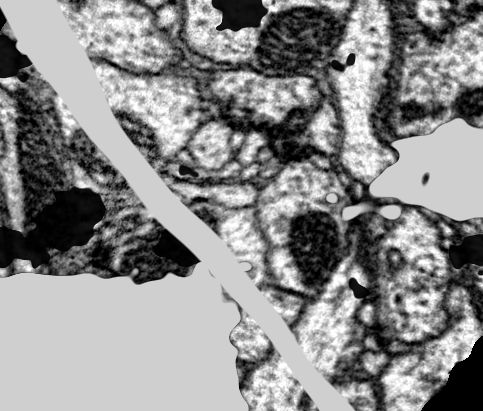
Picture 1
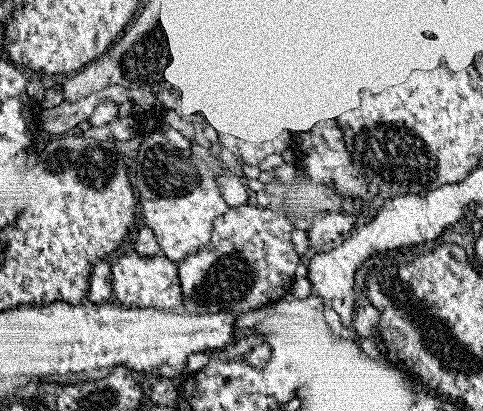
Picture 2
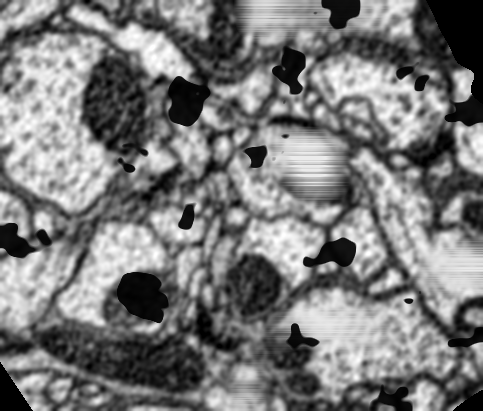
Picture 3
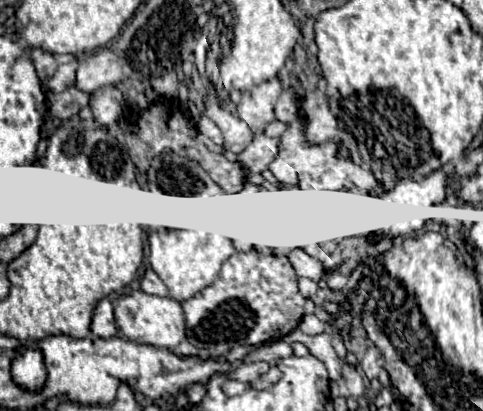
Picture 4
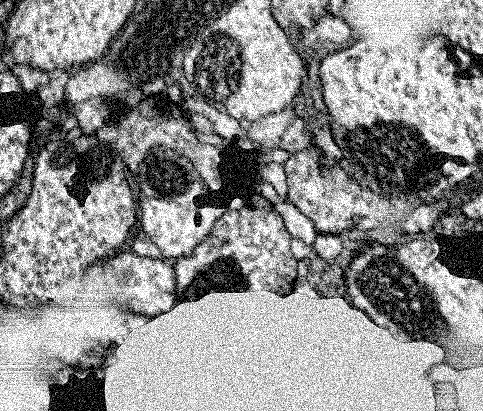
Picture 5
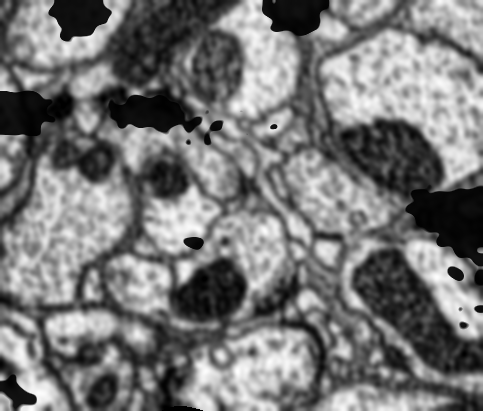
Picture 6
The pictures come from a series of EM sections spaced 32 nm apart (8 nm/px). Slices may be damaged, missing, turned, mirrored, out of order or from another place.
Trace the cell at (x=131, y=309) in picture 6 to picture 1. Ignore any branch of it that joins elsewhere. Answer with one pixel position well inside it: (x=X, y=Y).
(x=247, y=333)

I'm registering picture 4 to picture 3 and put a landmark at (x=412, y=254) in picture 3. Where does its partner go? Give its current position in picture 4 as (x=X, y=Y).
(x=115, y=354)

